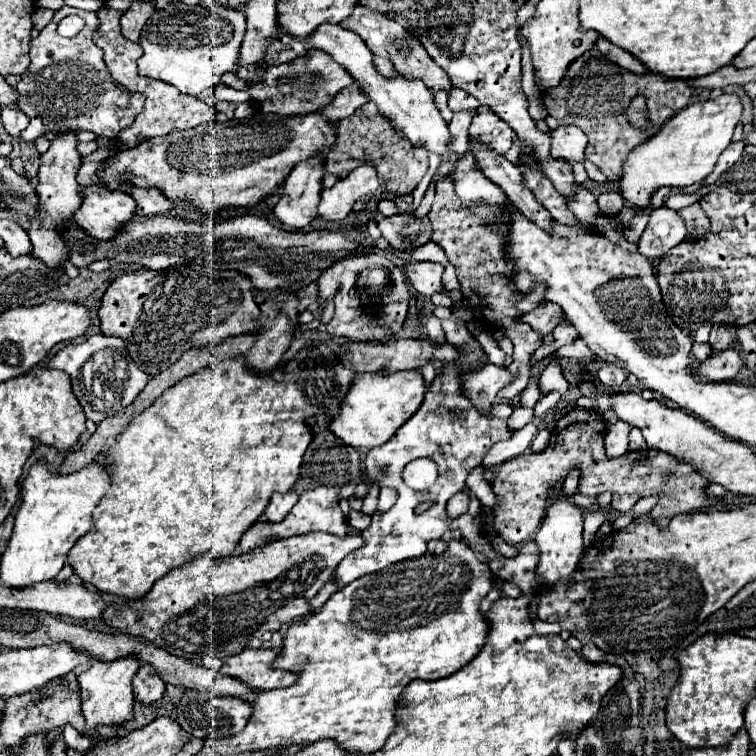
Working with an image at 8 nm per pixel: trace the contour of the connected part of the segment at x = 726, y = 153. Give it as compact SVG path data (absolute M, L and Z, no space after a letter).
M731 142L731 144L723 150L723 154L719 156L713 172L703 180L703 188L709 188L711 184L715 184L715 182L719 180L719 176L721 176L725 170L729 170L729 168L739 160L739 156L743 154L743 148L745 148L743 142Z

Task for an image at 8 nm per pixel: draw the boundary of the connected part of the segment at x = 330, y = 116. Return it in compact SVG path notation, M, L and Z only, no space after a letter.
M351 84L349 88L341 90L327 106L323 106L319 110L319 114L323 114L327 118L327 122L335 124L347 116L351 116L359 106L363 106L365 102L369 102L369 98L365 98L359 90L357 84Z

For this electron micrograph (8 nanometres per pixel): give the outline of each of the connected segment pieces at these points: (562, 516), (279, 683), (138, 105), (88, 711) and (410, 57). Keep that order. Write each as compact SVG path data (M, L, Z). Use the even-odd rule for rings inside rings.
M561 500L549 506L547 516L535 536L535 542L539 546L541 552L541 560L537 566L537 576L541 578L541 584L553 584L557 580L567 578L579 562L579 554L583 550L583 516L581 510L569 502L569 500Z
M245 648L243 652L225 658L221 672L249 684L253 690L275 690L293 686L299 674L273 668L275 658L277 654L271 648Z
M63 6L39 32L39 36L31 40L31 64L15 86L17 108L31 120L29 126L21 132L19 140L33 142L39 136L57 136L73 130L91 130L97 136L115 138L125 126L133 124L137 114L143 112L145 96L129 92L113 82L101 58L101 50L93 42L97 28L99 18L95 12ZM69 14L81 16L85 20L85 28L79 32L79 36L63 38L57 34L57 24Z
M127 656L127 658L117 658L113 662L101 662L95 660L93 666L89 670L85 670L83 674L79 674L79 688L81 688L81 710L85 716L85 732L93 738L93 744L101 742L103 738L93 734L95 726L119 726L123 720L133 718L133 704L135 704L135 696L133 696L133 688L131 688L131 680L137 674L141 662L137 662L137 658Z
M357 4L353 14L349 18L345 18L339 26L359 34L363 38L363 42L367 44L367 48L375 54L375 56L385 56L395 64L395 70L399 74L403 74L405 78L421 78L431 90L451 90L451 82L447 78L447 74L433 62L433 58L425 52L425 48L421 46L421 42L417 38L413 38L413 34L409 34L409 30L405 30L401 24L397 24L395 20L391 20L385 14L373 12L367 6Z

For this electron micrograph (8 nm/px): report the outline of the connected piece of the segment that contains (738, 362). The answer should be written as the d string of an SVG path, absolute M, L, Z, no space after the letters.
M729 348L709 356L705 362L699 362L693 374L701 378L709 378L711 382L727 382L737 376L741 366L743 366L743 360L739 352L735 348Z

